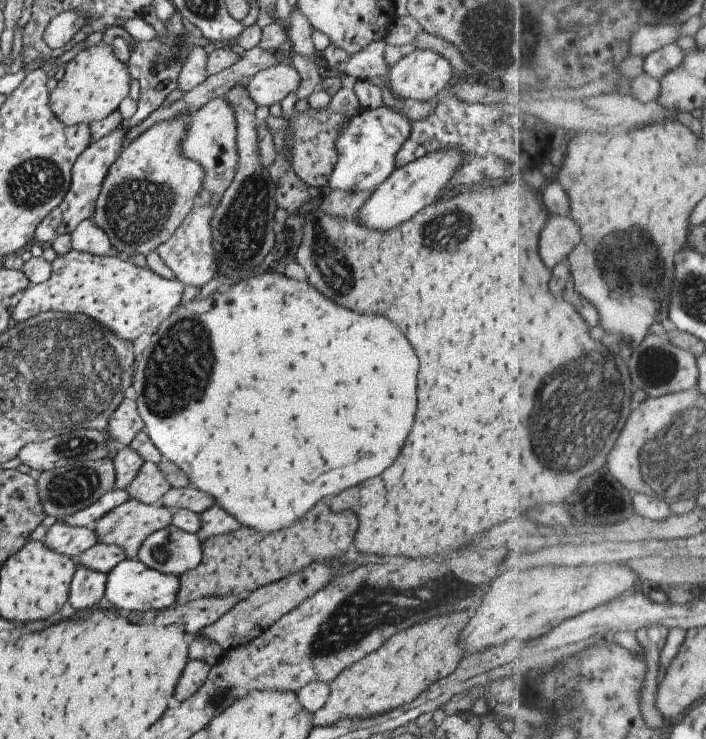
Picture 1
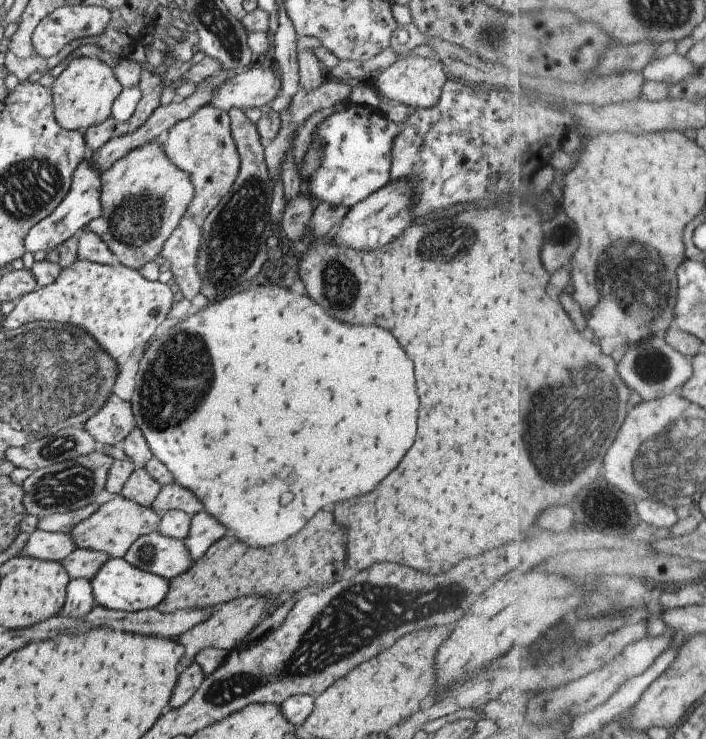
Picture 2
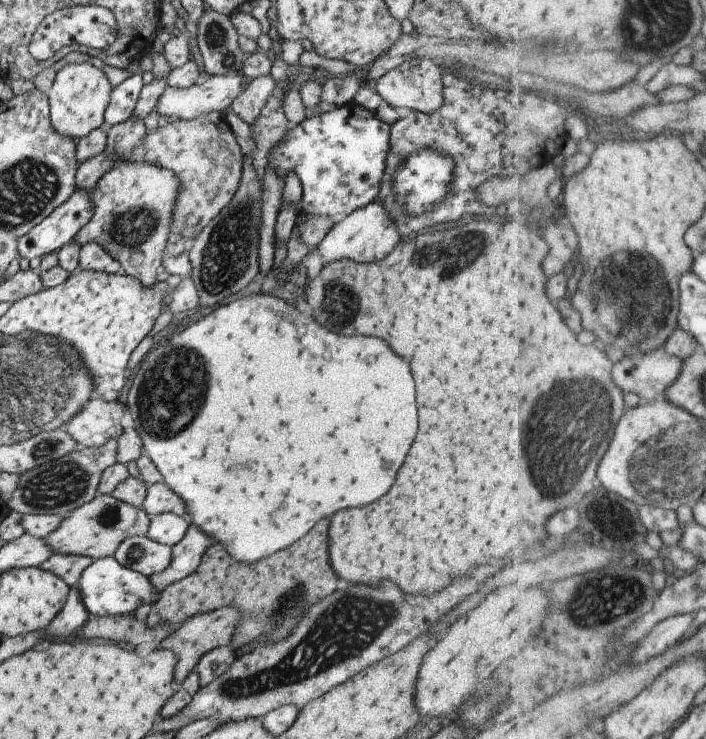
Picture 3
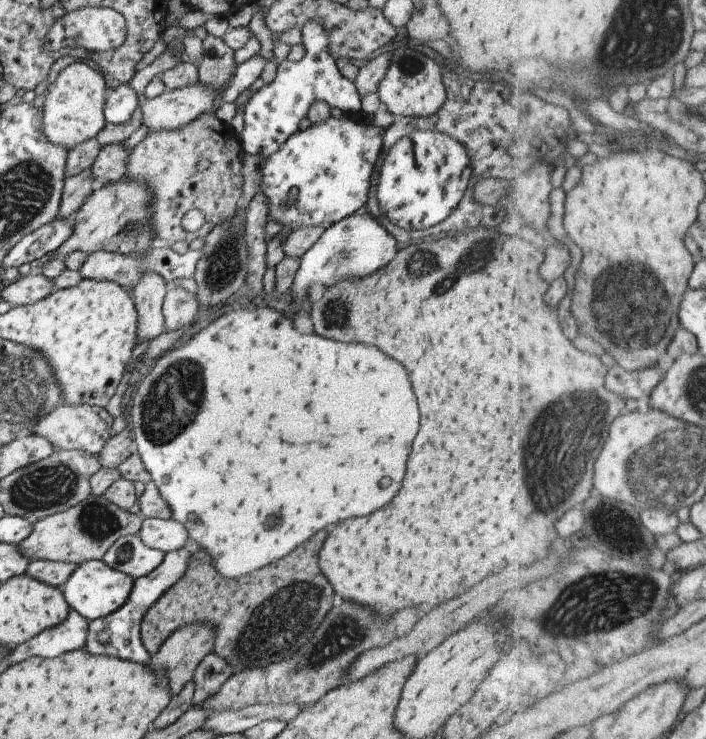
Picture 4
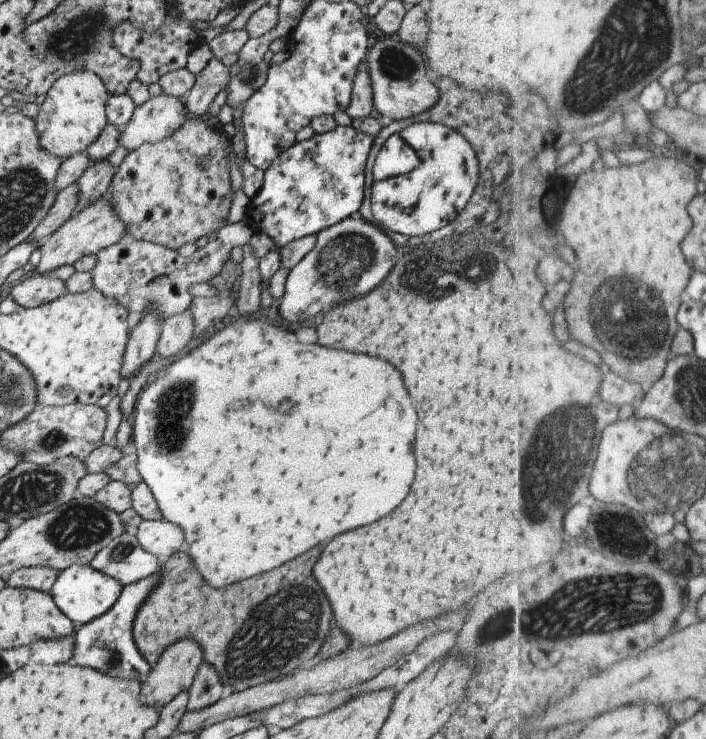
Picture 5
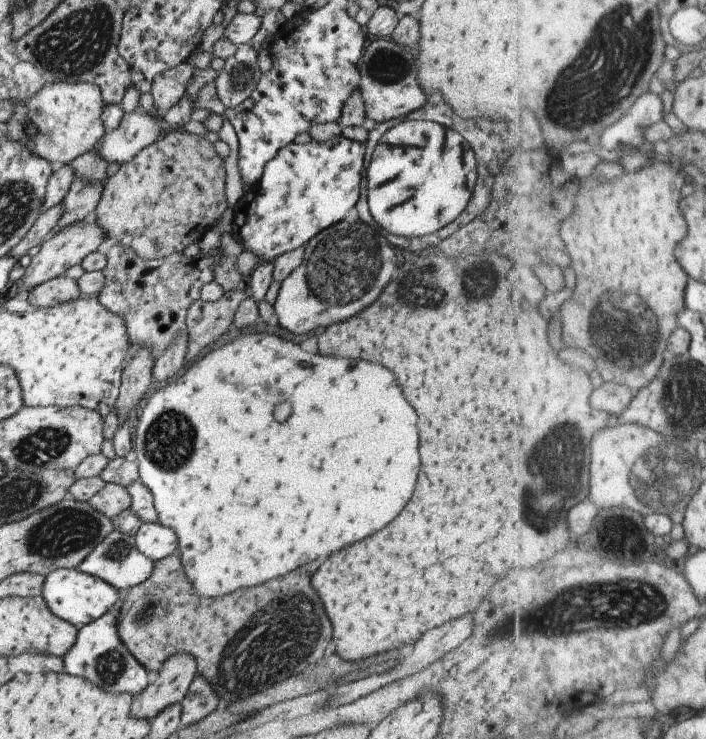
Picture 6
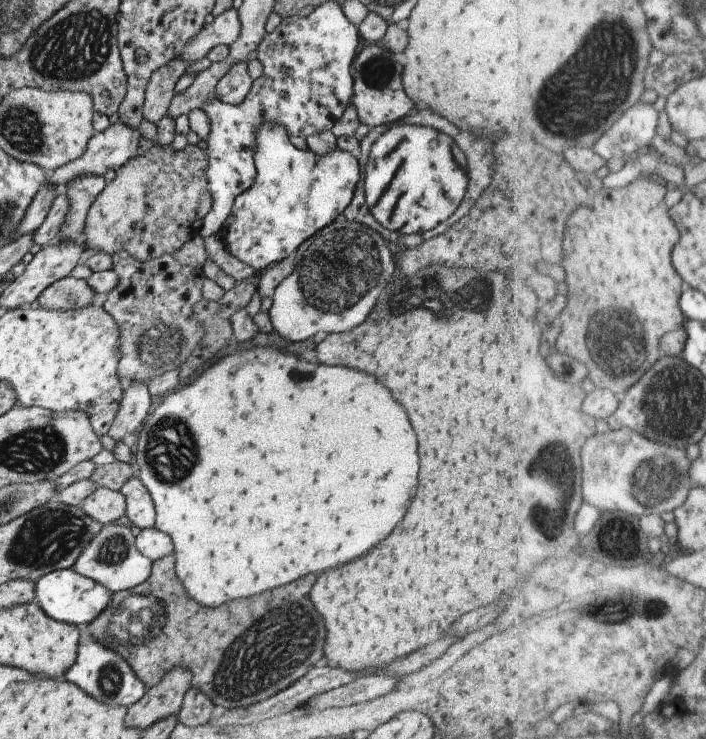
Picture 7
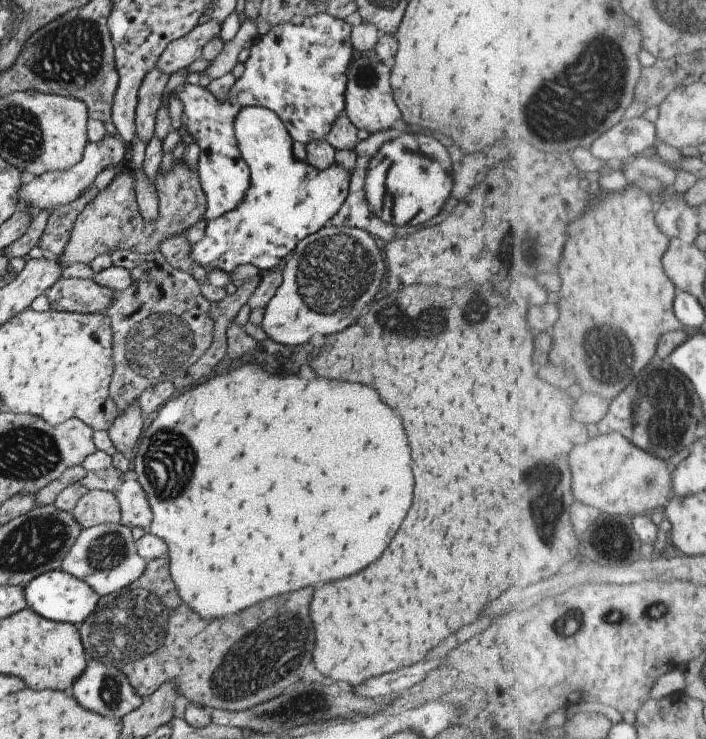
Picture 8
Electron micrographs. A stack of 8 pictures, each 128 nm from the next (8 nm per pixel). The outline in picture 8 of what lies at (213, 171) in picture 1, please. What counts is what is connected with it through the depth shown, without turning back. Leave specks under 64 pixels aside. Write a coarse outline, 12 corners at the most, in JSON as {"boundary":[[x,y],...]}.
{"boundary":[[126,164],[75,219],[57,262],[152,253],[204,219],[198,172],[156,172],[146,221]]}

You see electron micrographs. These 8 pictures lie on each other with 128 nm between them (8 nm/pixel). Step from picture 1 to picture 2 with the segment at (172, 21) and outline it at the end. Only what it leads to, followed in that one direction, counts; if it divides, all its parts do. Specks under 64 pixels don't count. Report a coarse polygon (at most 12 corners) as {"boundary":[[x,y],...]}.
{"boundary":[[140,70],[140,99],[113,137],[141,126],[159,106],[164,87],[160,74]]}

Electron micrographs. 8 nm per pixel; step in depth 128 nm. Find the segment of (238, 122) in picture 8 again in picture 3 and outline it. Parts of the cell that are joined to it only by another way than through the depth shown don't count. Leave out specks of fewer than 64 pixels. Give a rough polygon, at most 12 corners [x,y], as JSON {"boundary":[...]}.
{"boundary":[[353,102],[289,125],[269,162],[299,215],[375,200],[390,125]]}

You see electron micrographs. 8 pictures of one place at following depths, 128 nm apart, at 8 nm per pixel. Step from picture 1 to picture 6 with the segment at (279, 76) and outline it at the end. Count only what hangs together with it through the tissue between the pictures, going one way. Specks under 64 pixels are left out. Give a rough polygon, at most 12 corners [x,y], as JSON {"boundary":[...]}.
{"boundary":[[139,108],[123,113],[95,150],[106,164],[130,161],[165,130]]}

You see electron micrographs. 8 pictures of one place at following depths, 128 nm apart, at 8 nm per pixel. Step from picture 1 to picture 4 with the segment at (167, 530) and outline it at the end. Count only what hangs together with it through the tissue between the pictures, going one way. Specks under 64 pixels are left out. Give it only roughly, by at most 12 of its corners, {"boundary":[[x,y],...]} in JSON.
{"boundary":[[138,535],[113,542],[101,560],[135,580],[164,552]]}

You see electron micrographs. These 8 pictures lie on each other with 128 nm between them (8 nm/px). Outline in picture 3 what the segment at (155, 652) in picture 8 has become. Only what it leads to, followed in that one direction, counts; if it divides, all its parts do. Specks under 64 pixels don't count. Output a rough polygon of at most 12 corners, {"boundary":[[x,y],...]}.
{"boundary":[[327,520],[255,564],[213,542],[144,611],[176,627],[234,606],[229,646],[286,637],[335,590]]}

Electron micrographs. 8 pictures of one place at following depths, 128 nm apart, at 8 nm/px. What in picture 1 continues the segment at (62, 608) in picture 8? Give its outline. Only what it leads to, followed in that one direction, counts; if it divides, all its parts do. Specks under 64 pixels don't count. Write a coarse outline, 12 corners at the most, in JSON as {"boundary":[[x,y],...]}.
{"boundary":[[135,559],[107,574],[104,603],[131,614],[171,607],[178,577]]}

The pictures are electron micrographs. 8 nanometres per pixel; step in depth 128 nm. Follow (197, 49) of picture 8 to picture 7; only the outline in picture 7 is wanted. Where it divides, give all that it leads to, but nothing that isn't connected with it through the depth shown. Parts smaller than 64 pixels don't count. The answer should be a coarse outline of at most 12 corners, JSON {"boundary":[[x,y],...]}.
{"boundary":[[235,9],[204,24],[177,59],[194,62],[240,33]]}

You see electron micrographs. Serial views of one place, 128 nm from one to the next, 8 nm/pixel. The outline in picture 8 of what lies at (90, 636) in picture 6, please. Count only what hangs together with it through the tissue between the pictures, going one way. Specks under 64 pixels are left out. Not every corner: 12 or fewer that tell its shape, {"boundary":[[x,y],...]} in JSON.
{"boundary":[[87,658],[71,684],[83,708],[121,719],[142,702],[112,664]]}

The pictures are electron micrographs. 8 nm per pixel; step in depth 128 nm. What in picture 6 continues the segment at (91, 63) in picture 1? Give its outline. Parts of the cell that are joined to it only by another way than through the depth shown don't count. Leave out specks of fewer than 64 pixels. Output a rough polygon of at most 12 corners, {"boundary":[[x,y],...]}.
{"boundary":[[46,84],[7,136],[66,165],[104,135],[97,85]]}

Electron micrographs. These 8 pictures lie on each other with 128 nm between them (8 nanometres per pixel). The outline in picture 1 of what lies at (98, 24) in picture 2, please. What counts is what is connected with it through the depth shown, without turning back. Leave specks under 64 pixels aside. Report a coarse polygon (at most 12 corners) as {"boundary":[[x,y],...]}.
{"boundary":[[86,12],[55,15],[43,31],[51,48],[62,47],[84,24]]}

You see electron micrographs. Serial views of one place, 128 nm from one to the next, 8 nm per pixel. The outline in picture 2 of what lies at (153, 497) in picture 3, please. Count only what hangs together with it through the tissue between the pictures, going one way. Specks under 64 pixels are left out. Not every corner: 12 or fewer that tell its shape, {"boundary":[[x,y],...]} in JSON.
{"boundary":[[162,485],[150,507],[158,514],[180,510],[189,517],[204,510],[190,490]]}

